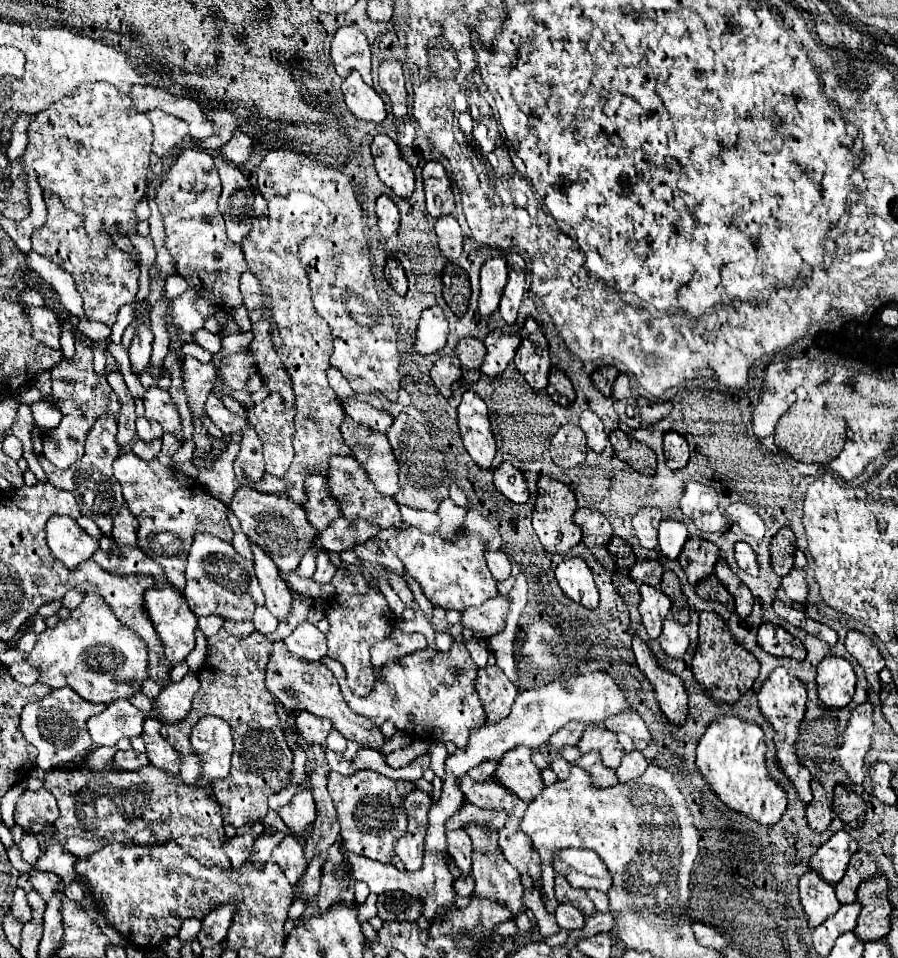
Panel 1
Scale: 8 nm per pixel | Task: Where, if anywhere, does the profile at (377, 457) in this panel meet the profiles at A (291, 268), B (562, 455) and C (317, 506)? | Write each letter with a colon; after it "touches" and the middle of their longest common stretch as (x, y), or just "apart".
A: touches (342, 437)
B: apart
C: apart

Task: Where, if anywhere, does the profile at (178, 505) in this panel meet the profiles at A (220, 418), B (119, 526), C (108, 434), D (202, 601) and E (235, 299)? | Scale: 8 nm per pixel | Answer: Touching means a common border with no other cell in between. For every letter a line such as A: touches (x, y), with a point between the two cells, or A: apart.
A: apart
B: touches (136, 521)
C: touches (117, 479)
D: touches (190, 547)
E: apart

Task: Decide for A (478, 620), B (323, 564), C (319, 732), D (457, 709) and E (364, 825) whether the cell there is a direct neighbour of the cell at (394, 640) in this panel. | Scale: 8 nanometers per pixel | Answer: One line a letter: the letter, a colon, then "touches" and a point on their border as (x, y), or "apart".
A: apart
B: apart
C: apart
D: touches (399, 658)
E: apart

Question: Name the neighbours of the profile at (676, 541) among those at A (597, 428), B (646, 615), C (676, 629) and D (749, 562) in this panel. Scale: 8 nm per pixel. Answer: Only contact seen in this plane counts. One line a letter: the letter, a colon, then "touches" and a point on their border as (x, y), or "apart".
A: apart
B: apart
C: apart
D: apart

